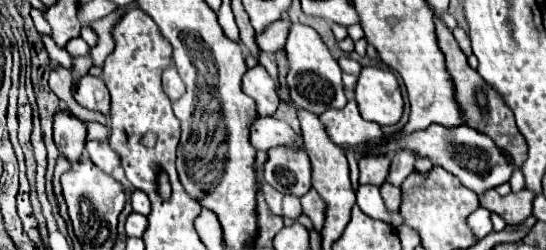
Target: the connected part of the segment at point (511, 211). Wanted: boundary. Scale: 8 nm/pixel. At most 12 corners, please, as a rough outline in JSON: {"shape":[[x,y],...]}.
{"shape":[[530,192],[480,196],[480,206],[506,224],[530,216]]}

